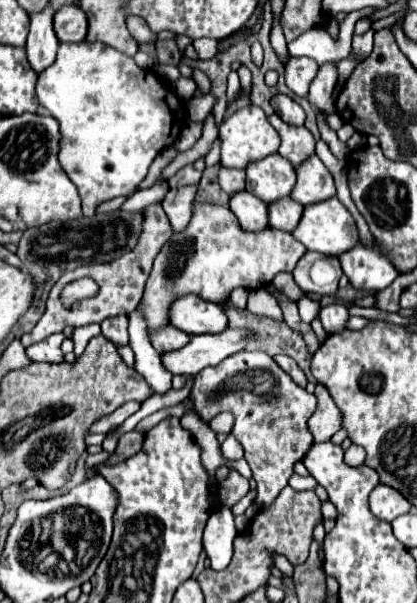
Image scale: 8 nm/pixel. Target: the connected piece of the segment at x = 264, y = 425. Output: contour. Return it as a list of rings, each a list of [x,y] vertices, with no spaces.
[[[239,351],[231,357],[227,357],[223,363],[215,365],[215,367],[205,367],[203,371],[199,371],[199,375],[195,375],[189,399],[193,401],[195,413],[205,423],[209,423],[209,419],[213,419],[215,415],[219,415],[223,411],[233,413],[233,417],[235,417],[233,435],[243,445],[245,459],[253,471],[253,479],[257,481],[255,505],[259,509],[269,507],[277,499],[279,491],[287,485],[289,477],[293,475],[293,463],[301,461],[313,445],[313,437],[311,437],[311,431],[307,427],[307,419],[313,415],[313,411],[317,407],[315,395],[307,393],[297,383],[293,383],[293,379],[267,353],[263,353],[263,351]]]

